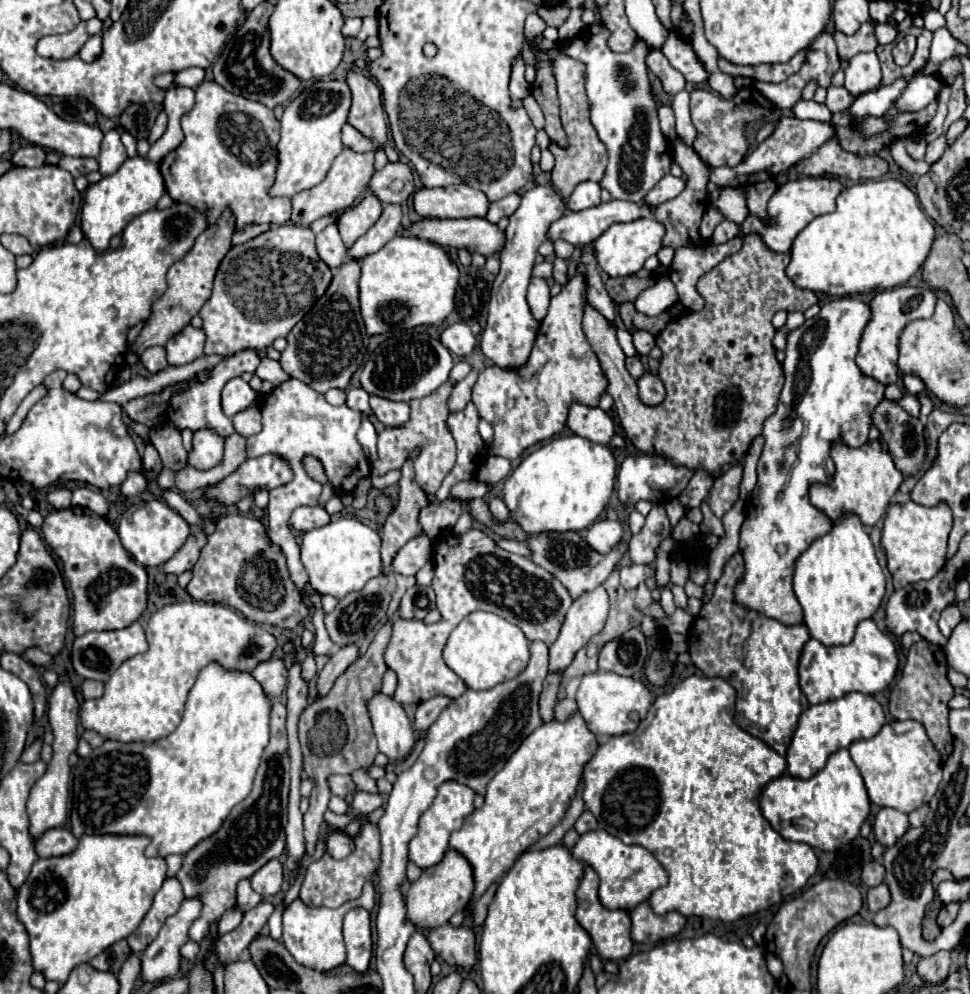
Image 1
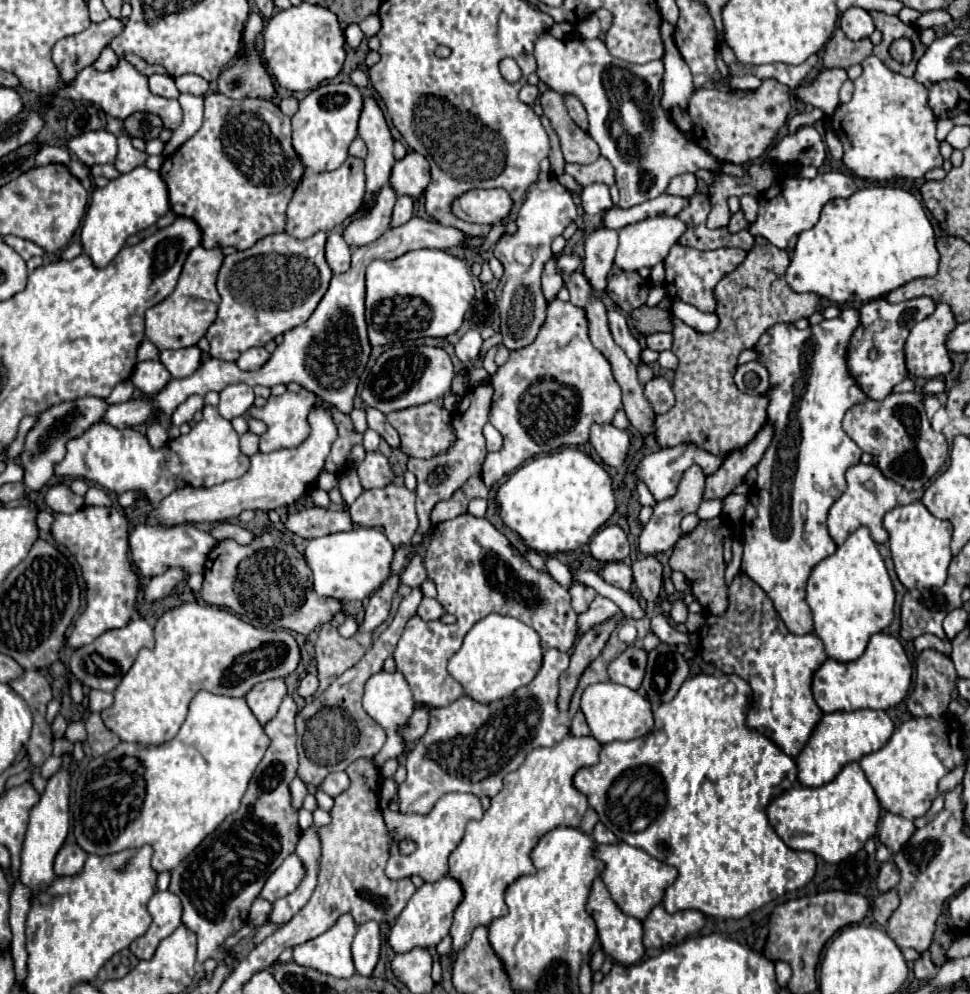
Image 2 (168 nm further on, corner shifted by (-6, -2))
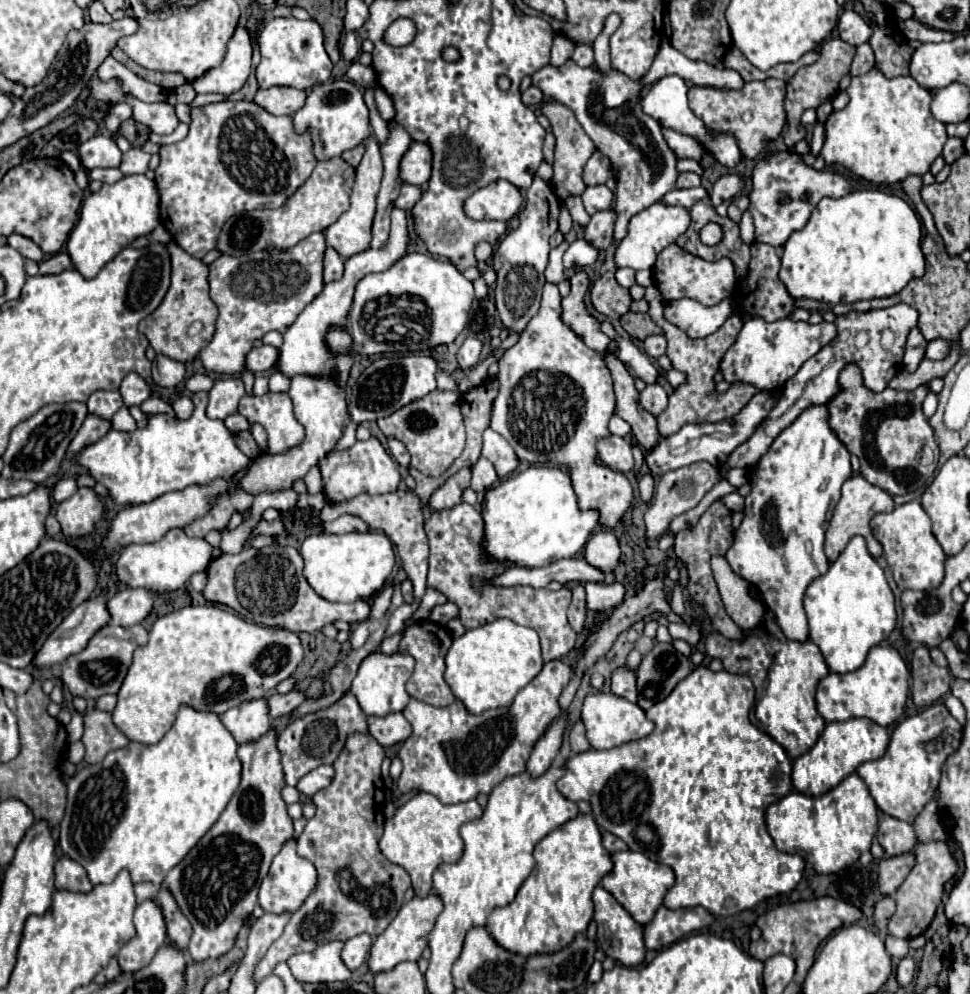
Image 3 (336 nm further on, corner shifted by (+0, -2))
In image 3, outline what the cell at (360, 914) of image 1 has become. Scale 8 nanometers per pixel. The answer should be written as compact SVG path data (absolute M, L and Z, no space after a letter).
M358 934L354 938L350 938L346 944L344 944L344 950L342 950L342 962L350 968L350 970L356 970L360 968L366 958L368 958L368 950L372 946L372 938L368 934Z

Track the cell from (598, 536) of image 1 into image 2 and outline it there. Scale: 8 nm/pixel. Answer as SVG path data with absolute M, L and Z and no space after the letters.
M616 524L600 528L590 540L590 554L598 562L620 562L628 556L628 552L630 544L626 532Z

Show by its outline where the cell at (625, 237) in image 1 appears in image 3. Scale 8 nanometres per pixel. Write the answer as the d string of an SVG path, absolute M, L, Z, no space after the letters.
M656 202L642 212L634 214L628 226L628 236L618 244L616 250L616 264L628 266L634 270L646 270L654 266L654 258L658 252L662 252L666 246L674 244L680 234L684 234L690 226L690 210L684 206L670 206L664 202Z

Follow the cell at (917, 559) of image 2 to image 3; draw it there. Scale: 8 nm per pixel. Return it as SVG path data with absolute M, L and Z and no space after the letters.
M906 502L888 514L876 514L870 522L870 528L874 538L884 548L884 558L888 560L900 590L930 590L940 586L944 578L946 554L942 546L938 546L938 540L932 534L930 516L924 512L920 502Z

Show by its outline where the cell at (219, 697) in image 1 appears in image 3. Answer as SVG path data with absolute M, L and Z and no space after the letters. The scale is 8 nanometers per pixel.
M182 706L180 712L178 712L178 718L176 718L176 724L174 728L158 742L158 744L152 744L152 746L144 746L140 742L130 742L130 746L126 748L120 748L120 750L114 750L110 754L106 754L106 758L100 762L100 764L94 764L94 766L88 766L80 772L76 772L70 780L68 780L68 806L66 806L66 814L60 822L60 848L62 852L72 858L74 862L78 862L92 884L110 884L116 874L120 870L128 870L130 876L132 876L132 882L138 884L138 882L152 882L156 886L162 884L164 876L176 866L180 864L180 860L196 846L196 842L210 830L210 826L218 820L218 816L222 814L222 810L226 808L226 802L230 802L234 790L238 788L238 782L240 782L240 770L242 770L242 764L238 762L238 756L236 756L236 748L238 744L234 742L232 734L222 726L218 714L202 714L190 706Z

